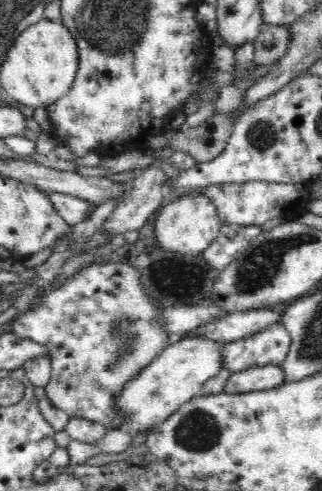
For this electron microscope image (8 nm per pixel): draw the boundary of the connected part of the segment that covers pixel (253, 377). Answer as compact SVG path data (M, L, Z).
M265 365L249 367L238 373L231 373L223 391L226 393L248 393L254 390L267 390L284 383L282 366Z

